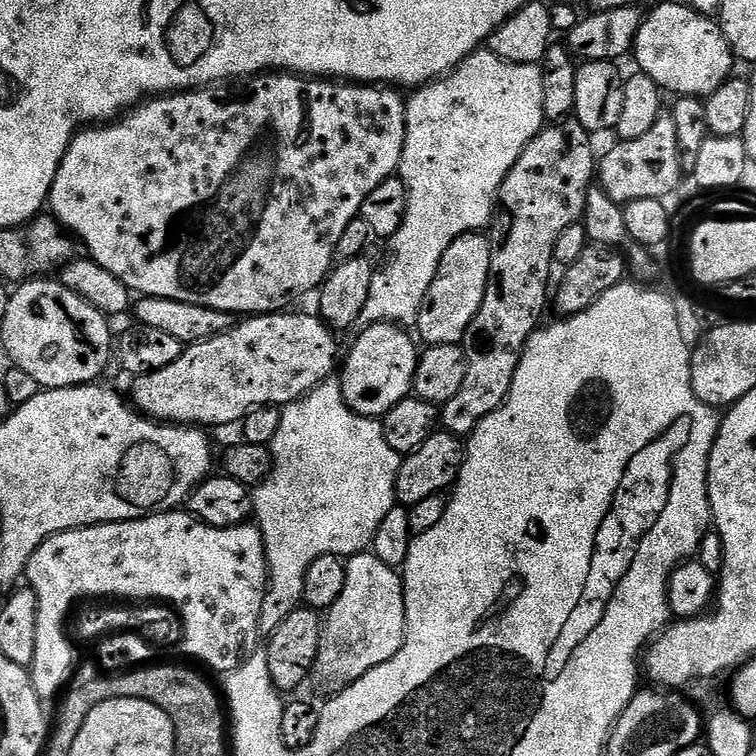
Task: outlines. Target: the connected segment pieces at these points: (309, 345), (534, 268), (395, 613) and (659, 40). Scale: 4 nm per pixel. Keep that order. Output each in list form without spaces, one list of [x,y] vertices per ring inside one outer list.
[[[281,310],[278,312],[270,312],[267,314],[252,314],[241,322],[233,323],[232,327],[226,332],[219,332],[214,338],[210,338],[206,342],[198,342],[197,344],[189,344],[184,349],[182,358],[178,358],[171,366],[165,366],[162,370],[154,370],[145,376],[135,377],[132,383],[131,403],[137,412],[154,420],[159,420],[165,424],[178,424],[181,426],[199,426],[204,430],[213,430],[212,428],[224,428],[227,424],[239,425],[245,416],[249,416],[256,408],[270,408],[273,406],[283,406],[292,404],[296,400],[300,400],[310,390],[314,390],[324,380],[329,379],[333,375],[332,367],[337,367],[338,356],[336,360],[336,340],[333,329],[329,328],[319,315],[303,316],[300,312],[292,312],[296,310]]]
[[[574,118],[545,126],[529,142],[526,150],[522,150],[510,174],[506,174],[506,182],[502,182],[500,187],[496,215],[490,225],[492,253],[486,294],[462,341],[466,354],[466,378],[462,381],[462,390],[442,405],[443,431],[461,438],[471,436],[478,422],[482,422],[486,414],[501,408],[510,394],[510,382],[514,382],[514,370],[518,370],[520,355],[524,353],[533,332],[541,327],[544,307],[550,304],[548,279],[554,269],[554,242],[558,242],[558,234],[562,234],[562,230],[583,217],[586,194],[593,187],[598,172],[598,152],[592,149],[592,140],[593,137]]]
[[[370,550],[345,561],[346,586],[338,602],[329,608],[322,620],[320,653],[316,655],[315,675],[331,690],[348,687],[362,674],[390,662],[404,641],[404,581],[401,575]]]
[[[682,2],[660,4],[645,15],[640,23],[634,45],[636,68],[650,78],[665,93],[676,92],[677,97],[707,98],[733,75],[734,57],[726,42],[724,31],[715,19],[694,14]]]

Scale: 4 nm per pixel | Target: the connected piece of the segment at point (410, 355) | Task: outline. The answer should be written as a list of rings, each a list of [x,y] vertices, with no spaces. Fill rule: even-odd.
[[[375,324],[363,329],[352,344],[348,357],[343,357],[344,373],[338,376],[344,401],[359,416],[383,418],[398,402],[407,400],[412,392],[412,379],[418,359],[417,341],[407,336],[403,327],[395,324]]]

